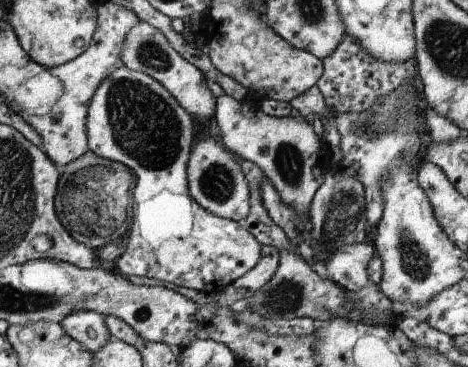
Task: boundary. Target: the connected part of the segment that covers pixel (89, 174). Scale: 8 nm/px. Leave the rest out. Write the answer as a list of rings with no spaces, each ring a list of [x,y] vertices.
[[[89,150],[83,157],[64,167],[56,200],[58,218],[78,242],[86,241],[86,246],[101,251],[113,241],[122,242],[122,237],[131,237],[131,230],[134,229],[136,189],[137,175],[128,165],[102,158]]]

